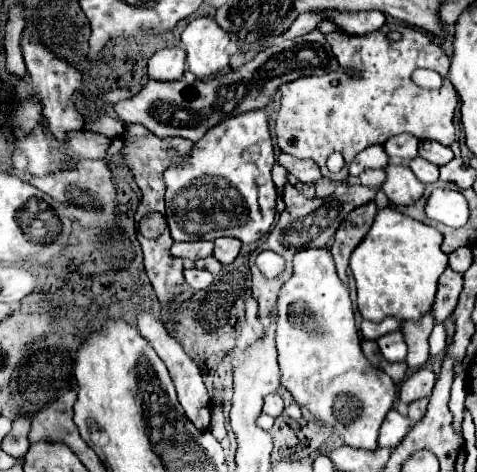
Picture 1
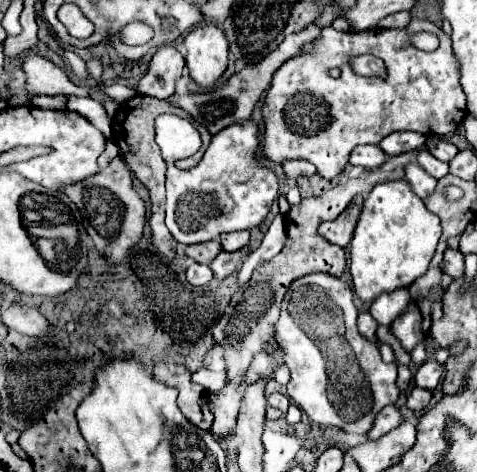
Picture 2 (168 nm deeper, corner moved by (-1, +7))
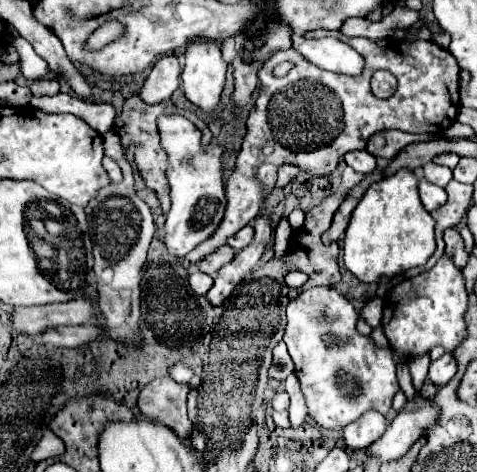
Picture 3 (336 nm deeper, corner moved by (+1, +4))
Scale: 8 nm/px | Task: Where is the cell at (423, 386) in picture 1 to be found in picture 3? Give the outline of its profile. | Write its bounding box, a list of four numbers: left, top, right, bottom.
[427,353,457,387]

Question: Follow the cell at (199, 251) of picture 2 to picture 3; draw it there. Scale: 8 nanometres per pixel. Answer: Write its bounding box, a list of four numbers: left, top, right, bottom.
[195,245,235,275]

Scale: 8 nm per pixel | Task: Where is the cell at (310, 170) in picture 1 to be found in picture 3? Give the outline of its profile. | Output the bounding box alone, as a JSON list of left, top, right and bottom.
[277,165,299,187]

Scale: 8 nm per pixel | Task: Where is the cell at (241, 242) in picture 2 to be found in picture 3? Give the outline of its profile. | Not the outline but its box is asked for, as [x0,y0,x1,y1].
[227,225,253,251]

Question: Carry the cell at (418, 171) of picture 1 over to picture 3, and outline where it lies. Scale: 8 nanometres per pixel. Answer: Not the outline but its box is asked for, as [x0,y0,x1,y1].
[423,163,451,187]

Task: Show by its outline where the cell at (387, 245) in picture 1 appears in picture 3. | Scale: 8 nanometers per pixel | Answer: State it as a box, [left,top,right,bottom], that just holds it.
[343,171,435,283]

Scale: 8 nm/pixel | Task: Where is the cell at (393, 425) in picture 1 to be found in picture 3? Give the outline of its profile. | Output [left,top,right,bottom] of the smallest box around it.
[345,411,387,449]

